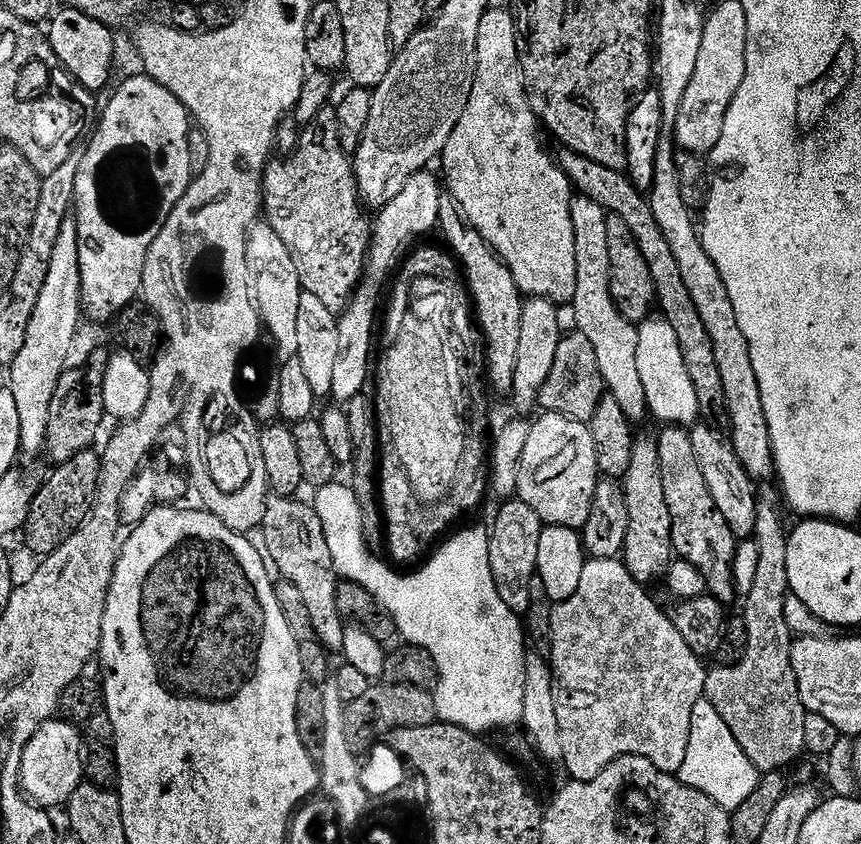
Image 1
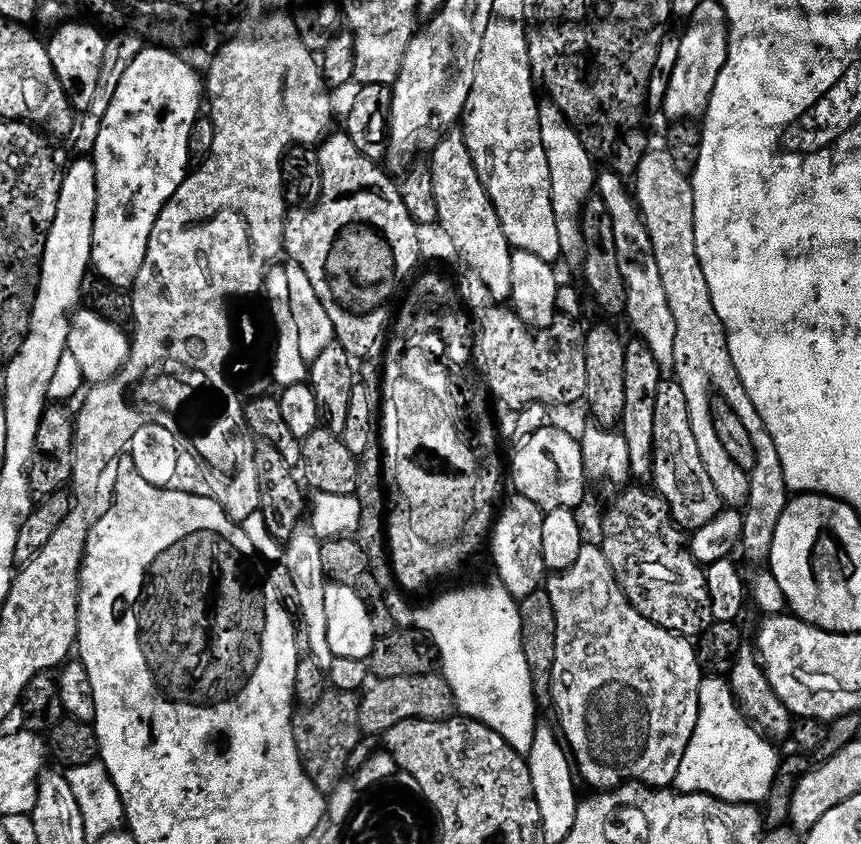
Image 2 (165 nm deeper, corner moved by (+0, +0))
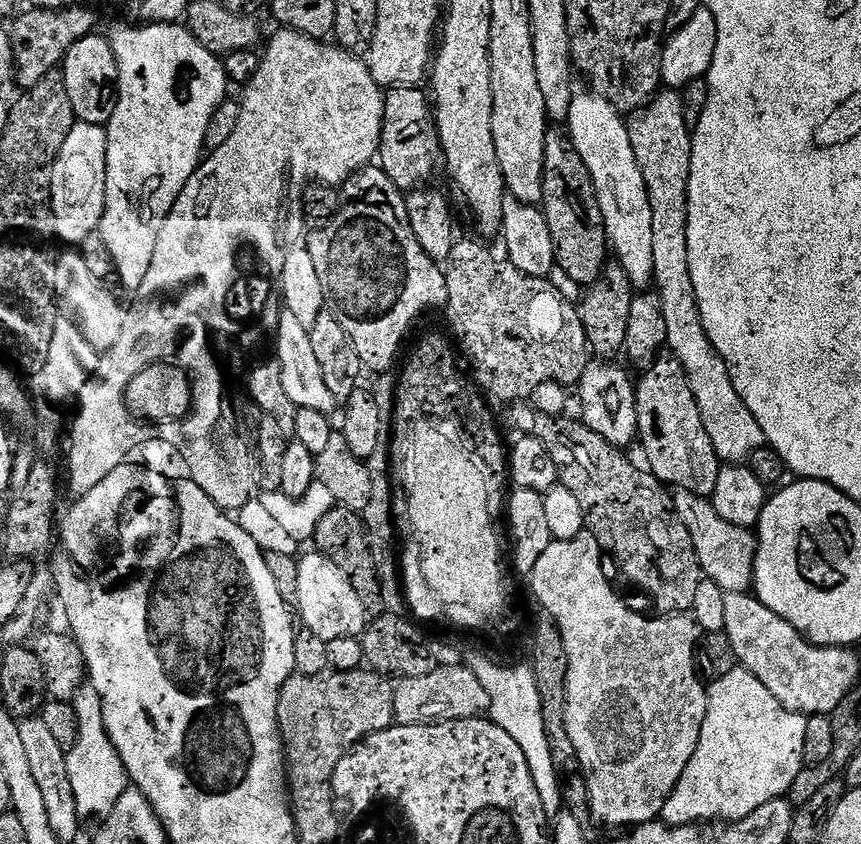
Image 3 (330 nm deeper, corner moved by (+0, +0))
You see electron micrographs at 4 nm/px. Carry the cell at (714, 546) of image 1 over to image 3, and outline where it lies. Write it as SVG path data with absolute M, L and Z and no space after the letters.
M661 354L643 371L644 377L636 384L636 409L638 440L646 448L647 467L665 485L677 484L677 489L711 497L718 464L708 452L696 449L707 449L709 442L682 362L671 354Z

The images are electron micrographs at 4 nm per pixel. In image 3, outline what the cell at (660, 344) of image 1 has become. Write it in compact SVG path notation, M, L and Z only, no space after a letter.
M577 91L566 117L567 135L590 172L609 247L617 263L623 266L635 289L647 289L653 283L654 247L650 198L639 164L630 146L630 134L620 109L598 93Z

